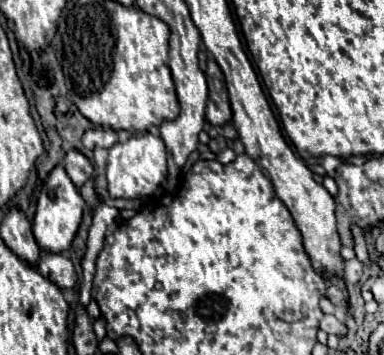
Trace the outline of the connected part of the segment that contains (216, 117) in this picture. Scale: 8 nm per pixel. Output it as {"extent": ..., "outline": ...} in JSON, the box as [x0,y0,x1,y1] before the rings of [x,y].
{"extent":[207,57,231,125],"outline":[[[207,57],[207,85],[209,85],[209,101],[207,101],[207,121],[213,125],[225,125],[231,121],[231,103],[227,97],[227,87],[223,81],[223,73],[215,59]]]}

